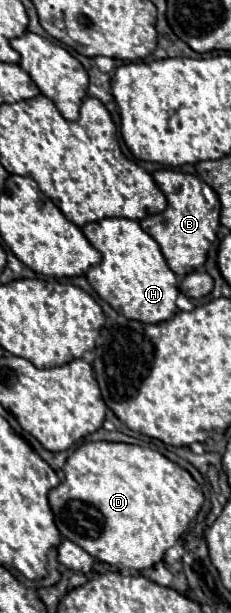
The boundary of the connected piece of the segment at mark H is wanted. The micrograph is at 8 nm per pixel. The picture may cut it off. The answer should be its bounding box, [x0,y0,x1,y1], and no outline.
[82,218,180,324]

